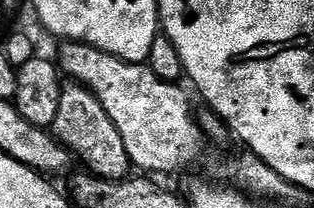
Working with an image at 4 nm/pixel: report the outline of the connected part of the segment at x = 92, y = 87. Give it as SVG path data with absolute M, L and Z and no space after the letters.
M64 40L63 45L59 49L59 57L57 56L57 64L64 74L67 73L72 82L78 83L90 90L94 94L95 98L101 103L101 107L105 107L105 113L109 115L109 119L113 119L113 127L117 127L117 131L121 131L121 143L125 143L125 151L129 151L129 159L131 160L132 166L136 170L142 171L147 175L159 175L155 173L179 173L182 169L191 169L199 160L203 157L203 141L205 142L205 134L203 132L203 126L201 124L200 118L195 117L195 109L191 106L191 97L182 89L182 84L176 83L174 81L162 81L154 74L150 66L147 63L140 63L137 61L122 61L120 57L114 57L109 55L105 51L100 49L94 49L91 45L86 45L83 41L69 41Z

